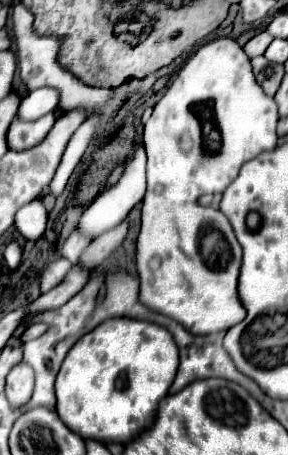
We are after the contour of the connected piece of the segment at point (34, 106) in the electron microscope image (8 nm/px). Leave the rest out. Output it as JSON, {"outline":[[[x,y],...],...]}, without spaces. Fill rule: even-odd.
{"outline":[[[39,88],[29,92],[19,108],[21,120],[37,120],[49,112],[55,112],[59,106],[59,94],[53,88]]]}

